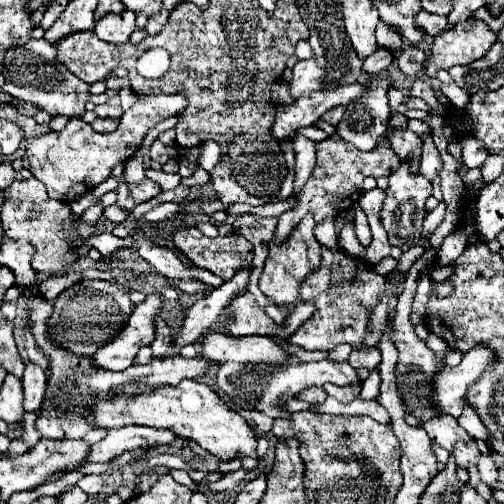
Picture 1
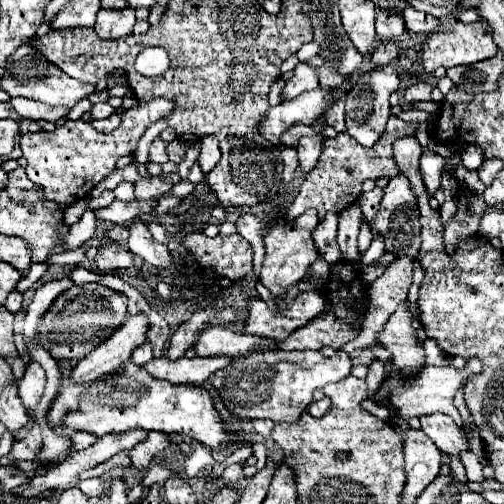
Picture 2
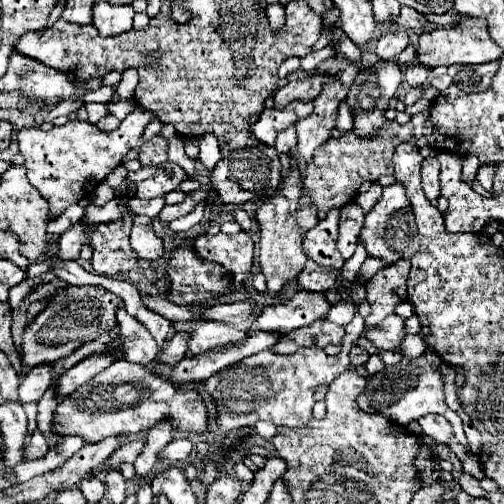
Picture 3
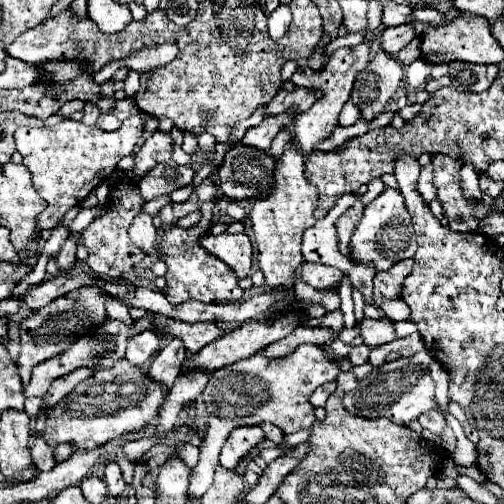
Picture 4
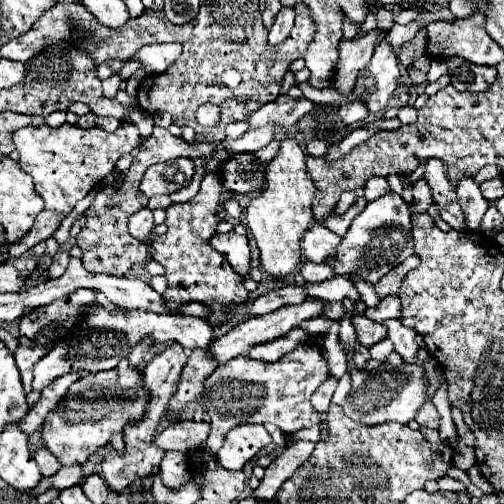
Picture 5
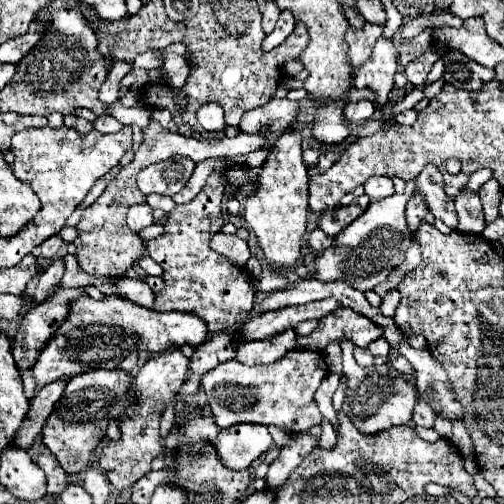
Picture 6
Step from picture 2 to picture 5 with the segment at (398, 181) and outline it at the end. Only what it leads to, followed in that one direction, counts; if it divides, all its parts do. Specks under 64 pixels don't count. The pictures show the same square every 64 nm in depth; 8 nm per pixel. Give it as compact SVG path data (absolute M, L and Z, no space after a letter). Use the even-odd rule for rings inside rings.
M388 192L386 196L372 200L366 204L366 208L356 216L352 226L348 228L346 236L342 240L356 240L356 242L340 242L338 244L338 258L330 260L328 264L334 268L336 276L346 278L362 278L364 282L376 284L384 274L388 274L394 266L404 262L408 256L414 254L412 244L412 220L408 212L408 204L402 196ZM360 242L360 244L358 244Z

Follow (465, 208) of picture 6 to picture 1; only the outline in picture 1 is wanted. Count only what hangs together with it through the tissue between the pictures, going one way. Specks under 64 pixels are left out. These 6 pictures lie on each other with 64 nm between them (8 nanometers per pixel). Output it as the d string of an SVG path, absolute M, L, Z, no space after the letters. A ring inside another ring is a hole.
M460 140L462 144L462 160L466 168L480 168L488 156L488 152L484 152L484 144L480 144L480 140Z

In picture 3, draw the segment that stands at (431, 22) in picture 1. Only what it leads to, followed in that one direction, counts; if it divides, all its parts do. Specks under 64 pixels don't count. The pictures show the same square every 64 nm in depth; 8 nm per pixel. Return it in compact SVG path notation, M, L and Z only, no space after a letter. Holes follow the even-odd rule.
M402 6L398 18L394 18L394 22L398 26L404 26L404 28L418 28L418 30L428 30L430 28L430 22L426 20L424 14L408 8L408 6Z

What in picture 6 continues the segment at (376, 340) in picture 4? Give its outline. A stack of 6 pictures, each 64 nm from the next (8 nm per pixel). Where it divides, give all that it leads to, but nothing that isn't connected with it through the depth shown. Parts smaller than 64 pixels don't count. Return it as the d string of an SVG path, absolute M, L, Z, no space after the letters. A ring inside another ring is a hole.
M338 308L338 312L324 316L324 320L318 322L318 328L312 334L298 336L294 350L322 352L330 342L342 342L344 338L354 346L366 348L380 336L382 330L366 316L360 316L350 308Z

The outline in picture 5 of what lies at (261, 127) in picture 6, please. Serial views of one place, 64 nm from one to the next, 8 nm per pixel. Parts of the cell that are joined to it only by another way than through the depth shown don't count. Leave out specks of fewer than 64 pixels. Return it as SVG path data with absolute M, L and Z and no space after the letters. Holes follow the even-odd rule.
M278 96L274 102L268 102L260 106L256 112L252 112L248 118L248 124L250 128L262 128L266 124L274 124L278 128L290 128L312 108L314 104L306 98Z

